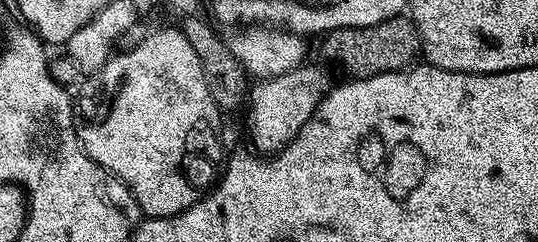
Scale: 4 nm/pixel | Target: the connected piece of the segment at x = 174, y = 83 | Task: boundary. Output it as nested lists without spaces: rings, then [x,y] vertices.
[[[173,27],[173,29],[161,29],[158,33],[149,33],[134,49],[129,49],[126,53],[119,53],[110,56],[105,66],[98,73],[86,76],[84,78],[85,86],[82,87],[81,94],[76,94],[75,124],[77,126],[77,138],[81,141],[81,146],[85,148],[85,154],[91,160],[99,163],[99,167],[103,167],[108,173],[119,178],[132,191],[133,198],[137,201],[137,205],[146,218],[174,217],[183,211],[187,211],[206,193],[210,192],[223,172],[220,133],[221,113],[217,110],[220,109],[219,102],[211,95],[205,72],[199,63],[199,55],[195,55],[195,47],[191,47],[191,43],[187,43],[185,34],[181,32],[180,28]]]

